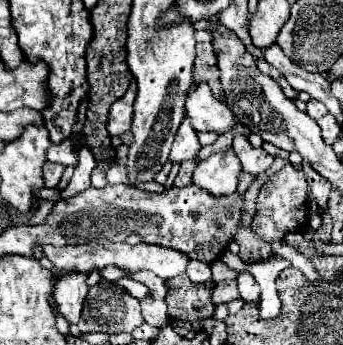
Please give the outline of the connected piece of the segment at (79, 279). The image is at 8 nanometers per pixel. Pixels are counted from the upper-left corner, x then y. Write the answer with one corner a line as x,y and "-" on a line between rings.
65,272
57,280
57,288
53,288
53,296
59,304
61,314
67,318
67,322
77,324
81,318
83,300
89,292
87,286
87,274
83,272

